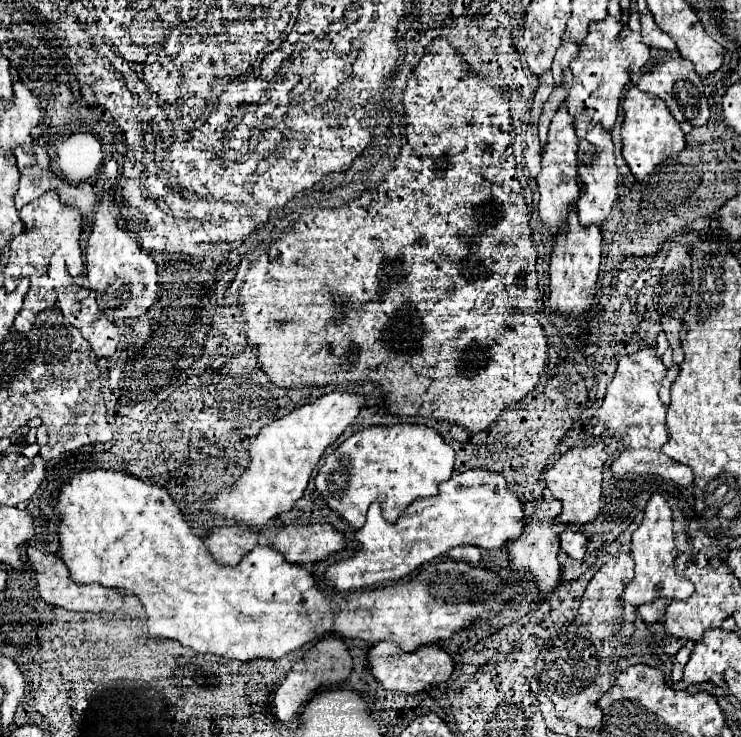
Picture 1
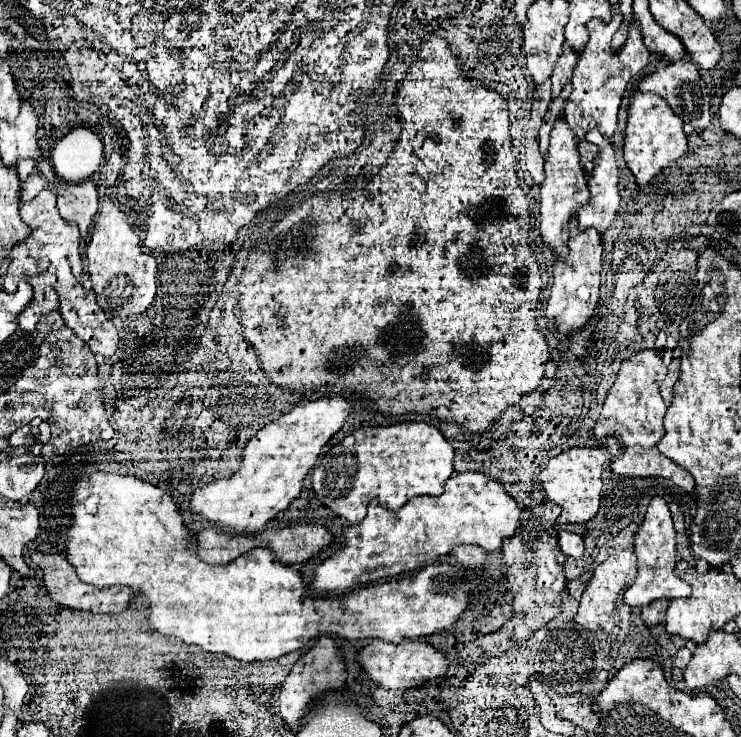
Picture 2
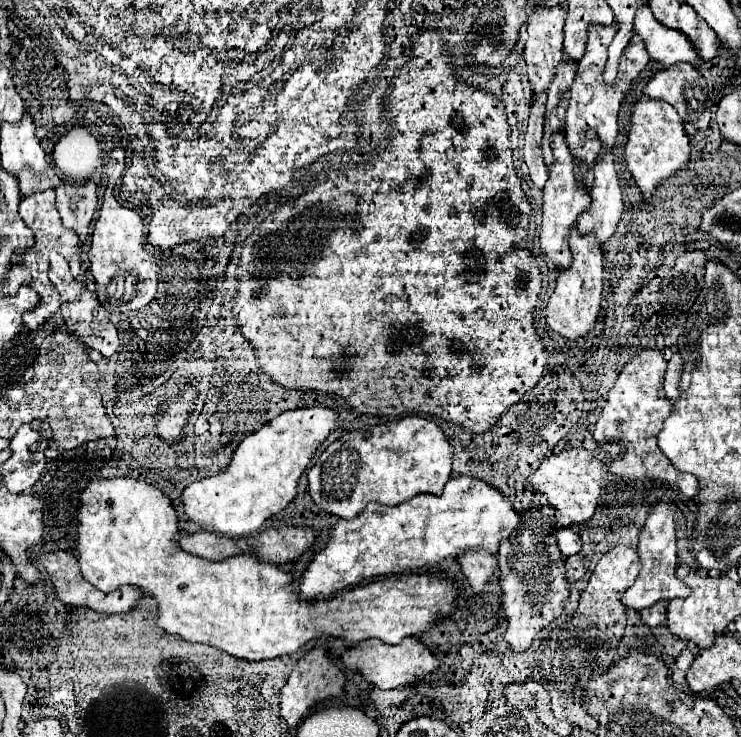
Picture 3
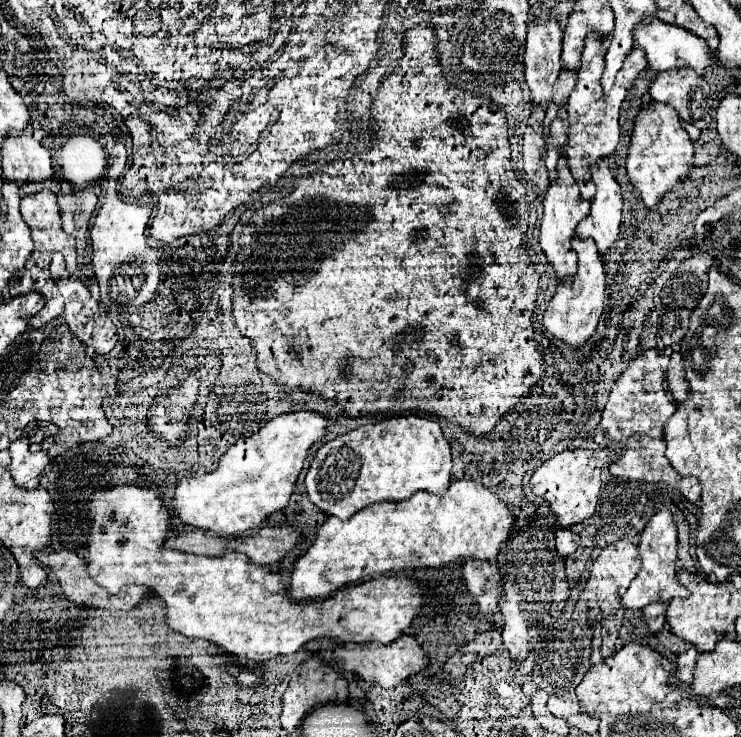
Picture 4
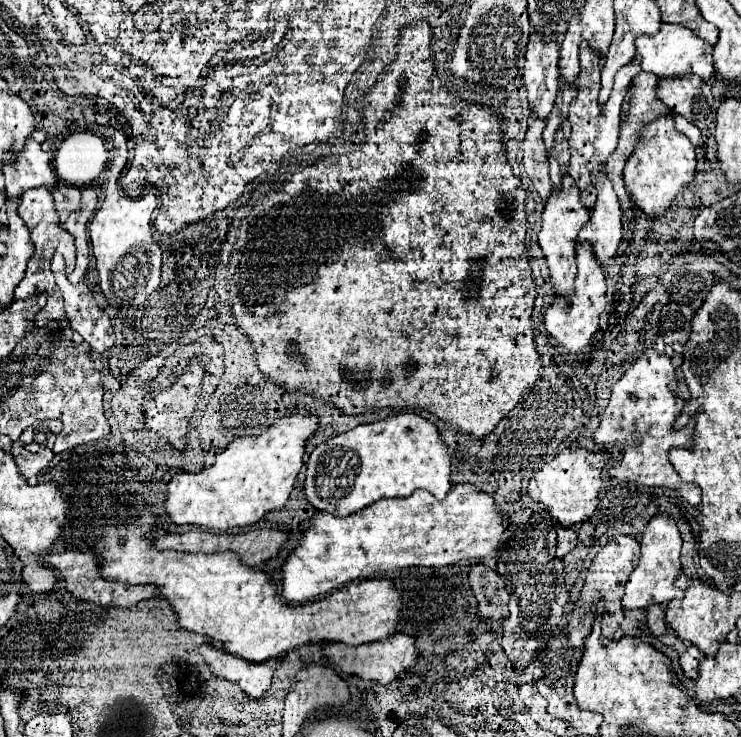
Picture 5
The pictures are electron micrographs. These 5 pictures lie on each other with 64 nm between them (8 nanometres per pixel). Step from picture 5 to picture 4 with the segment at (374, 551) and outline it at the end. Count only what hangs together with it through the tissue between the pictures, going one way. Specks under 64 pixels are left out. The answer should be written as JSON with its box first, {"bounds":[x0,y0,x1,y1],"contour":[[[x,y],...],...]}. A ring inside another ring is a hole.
{"bounds":[290,480,514,602],"contour":[[[452,480],[444,496],[416,492],[410,500],[370,504],[348,520],[328,516],[328,520],[320,526],[318,538],[314,540],[314,544],[294,564],[290,596],[298,602],[324,598],[332,594],[334,590],[340,590],[348,584],[358,584],[356,580],[366,580],[376,574],[398,572],[398,570],[436,568],[446,562],[454,562],[460,556],[492,560],[496,558],[500,544],[508,538],[512,526],[514,526],[514,516],[510,514],[508,506],[494,492],[490,492],[486,486],[474,480]]]}

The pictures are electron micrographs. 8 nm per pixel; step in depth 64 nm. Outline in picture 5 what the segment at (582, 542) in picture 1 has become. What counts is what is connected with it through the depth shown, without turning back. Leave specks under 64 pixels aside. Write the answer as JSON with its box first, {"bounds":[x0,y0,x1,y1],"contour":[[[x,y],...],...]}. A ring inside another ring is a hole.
{"bounds":[556,526,578,556],"contour":[[[558,526],[556,528],[556,532],[558,532],[558,546],[556,546],[556,556],[566,556],[574,546],[576,546],[576,540],[578,540],[578,534],[574,532],[574,530],[570,530],[570,528],[562,528],[562,526]]]}

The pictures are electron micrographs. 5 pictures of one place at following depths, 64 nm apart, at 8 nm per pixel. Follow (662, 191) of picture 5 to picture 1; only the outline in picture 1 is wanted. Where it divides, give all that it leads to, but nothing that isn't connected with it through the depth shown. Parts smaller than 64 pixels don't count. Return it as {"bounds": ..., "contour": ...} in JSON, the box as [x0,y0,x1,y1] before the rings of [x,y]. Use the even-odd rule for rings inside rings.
{"bounds":[620,86,686,180],"contour":[[[632,86],[624,96],[622,108],[624,108],[624,122],[622,122],[622,130],[620,130],[622,156],[624,156],[630,172],[638,180],[642,180],[646,174],[650,174],[668,156],[680,154],[684,150],[684,146],[686,146],[684,132],[680,130],[680,124],[672,118],[664,100],[660,100],[658,96],[640,92],[636,86]],[[644,156],[646,156],[646,166],[644,166]]]}

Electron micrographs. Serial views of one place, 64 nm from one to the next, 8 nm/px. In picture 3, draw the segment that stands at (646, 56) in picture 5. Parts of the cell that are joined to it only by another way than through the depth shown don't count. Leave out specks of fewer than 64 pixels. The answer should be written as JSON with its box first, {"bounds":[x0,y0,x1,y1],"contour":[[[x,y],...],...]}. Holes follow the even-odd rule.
{"bounds":[634,4,700,68],"contour":[[[648,4],[636,10],[634,32],[642,36],[650,58],[660,62],[664,68],[678,62],[688,62],[688,64],[700,62],[698,54],[692,50],[694,46],[690,44],[690,40],[680,36],[678,30],[670,30],[662,26],[650,12]]]}

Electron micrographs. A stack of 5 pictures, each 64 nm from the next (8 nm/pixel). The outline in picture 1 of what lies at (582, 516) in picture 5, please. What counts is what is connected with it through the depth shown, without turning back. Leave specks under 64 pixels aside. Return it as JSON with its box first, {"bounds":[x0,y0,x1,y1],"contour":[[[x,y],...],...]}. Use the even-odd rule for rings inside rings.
{"bounds":[544,446,608,524],"contour":[[[574,446],[562,454],[550,470],[544,472],[546,486],[556,500],[562,502],[562,514],[558,522],[562,524],[586,524],[596,520],[602,508],[602,466],[608,460],[608,454],[602,446]]]}

